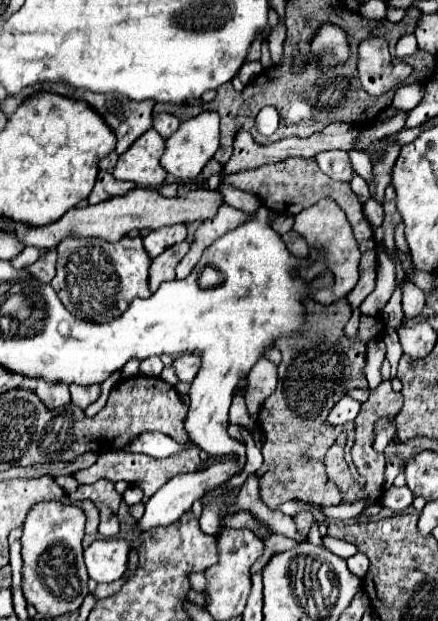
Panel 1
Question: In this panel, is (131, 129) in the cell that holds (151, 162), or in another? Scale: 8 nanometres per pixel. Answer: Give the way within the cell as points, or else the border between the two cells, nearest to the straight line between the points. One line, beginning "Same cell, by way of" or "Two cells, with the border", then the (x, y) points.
Two cells, with the border (120, 156), (143, 133), (152, 128)

